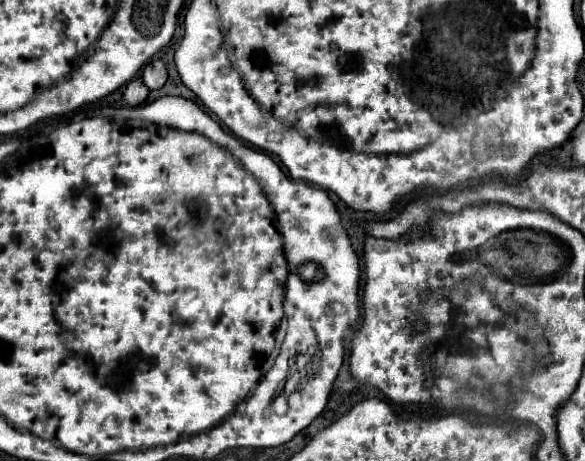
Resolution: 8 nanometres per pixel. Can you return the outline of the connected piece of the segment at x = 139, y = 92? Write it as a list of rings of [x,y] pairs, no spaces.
[[[132,79],[124,91],[124,99],[128,101],[128,105],[142,105],[148,97],[148,87],[142,83],[142,79]]]

